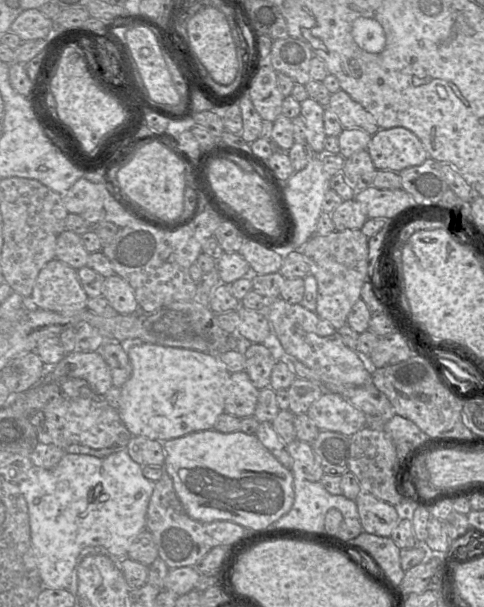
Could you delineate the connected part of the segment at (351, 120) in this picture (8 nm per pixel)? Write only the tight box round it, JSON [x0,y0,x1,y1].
[328,89,379,136]

